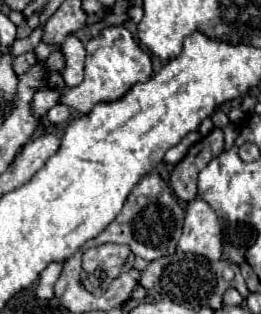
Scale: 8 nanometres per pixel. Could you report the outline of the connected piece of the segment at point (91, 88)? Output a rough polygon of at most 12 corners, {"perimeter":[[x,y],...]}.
{"perimeter":[[125,26],[87,42],[85,78],[61,102],[87,114],[151,78]]}

